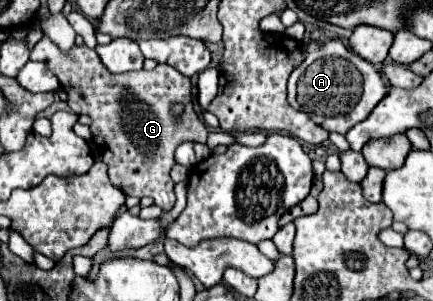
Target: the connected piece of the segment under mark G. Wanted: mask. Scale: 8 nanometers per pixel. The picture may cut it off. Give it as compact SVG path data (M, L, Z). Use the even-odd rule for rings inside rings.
M44 35L30 53L32 61L42 61L58 77L68 93L68 105L74 113L90 115L92 143L108 165L108 177L114 187L130 197L152 197L160 209L172 209L176 203L170 169L176 165L174 151L182 141L206 141L208 127L198 119L192 107L190 79L166 63L156 69L110 73L98 53L80 47L80 55L62 55ZM170 105L184 105L182 117L170 117Z

